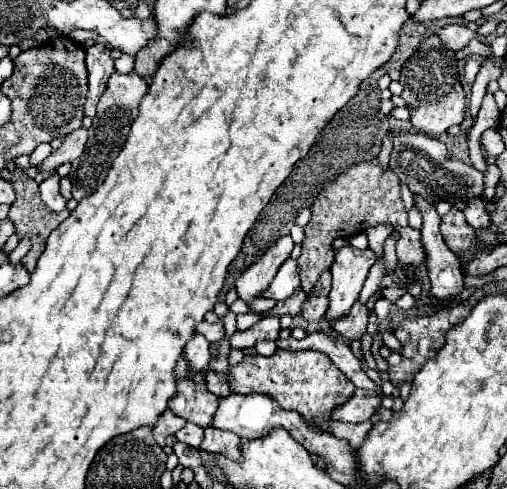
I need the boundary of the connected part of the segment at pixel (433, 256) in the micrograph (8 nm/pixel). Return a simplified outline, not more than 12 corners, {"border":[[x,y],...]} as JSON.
{"border":[[414,198],[424,216],[432,296],[442,302],[464,290],[462,264],[440,234],[434,204]]}

